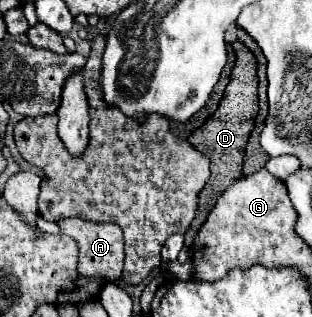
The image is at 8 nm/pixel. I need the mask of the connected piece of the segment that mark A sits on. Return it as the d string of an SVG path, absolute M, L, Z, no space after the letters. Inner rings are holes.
M66 218L58 222L60 232L72 236L78 242L80 248L80 262L78 272L84 276L102 276L106 280L118 280L122 274L124 264L124 238L122 228L116 224L104 224L104 222L88 222L82 218Z

